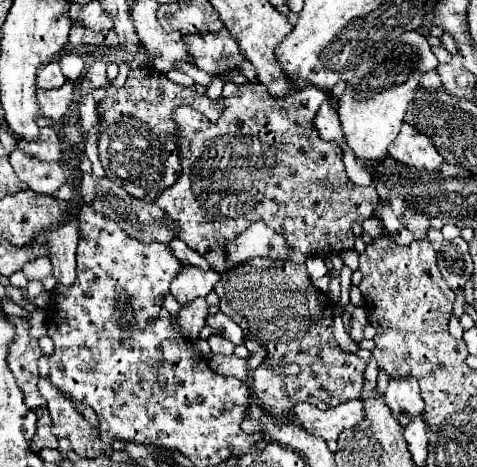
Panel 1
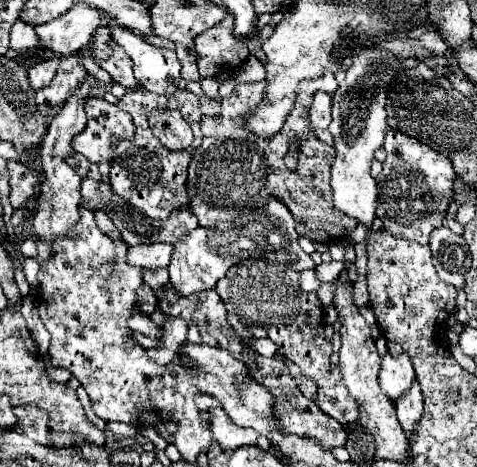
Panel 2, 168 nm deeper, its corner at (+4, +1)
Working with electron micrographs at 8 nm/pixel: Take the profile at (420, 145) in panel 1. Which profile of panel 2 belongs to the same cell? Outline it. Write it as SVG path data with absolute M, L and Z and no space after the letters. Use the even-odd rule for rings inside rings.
M388 129L384 137L384 149L388 153L382 163L382 177L378 177L376 215L382 219L384 229L394 237L428 243L428 235L444 223L452 199L454 169L446 155L434 151L430 145L408 137L402 131Z

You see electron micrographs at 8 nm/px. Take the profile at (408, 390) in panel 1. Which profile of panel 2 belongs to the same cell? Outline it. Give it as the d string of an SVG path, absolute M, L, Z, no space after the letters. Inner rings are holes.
M386 353L380 361L380 387L390 399L398 399L406 387L414 381L414 367L406 353L390 355Z

